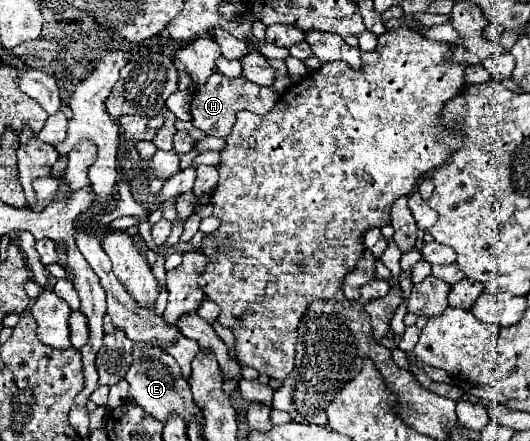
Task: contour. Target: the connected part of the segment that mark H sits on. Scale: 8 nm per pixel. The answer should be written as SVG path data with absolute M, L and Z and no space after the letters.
M213 73L203 87L199 87L193 93L191 101L191 123L205 131L207 135L225 139L231 133L231 127L235 125L235 115L239 111L251 111L257 115L267 115L275 107L279 99L279 93L273 91L273 87L257 87L245 77L227 77L223 73Z

